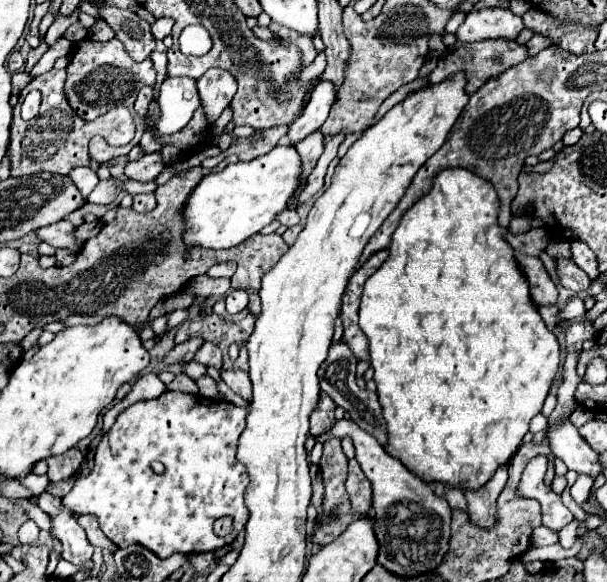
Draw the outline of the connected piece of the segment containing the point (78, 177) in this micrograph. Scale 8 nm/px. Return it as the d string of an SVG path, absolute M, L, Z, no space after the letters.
M91 167L73 169L73 171L69 173L69 177L71 177L71 181L79 187L79 191L83 193L85 199L89 197L89 193L91 193L91 191L97 187L97 183L101 181L101 179L97 177L97 171L93 171Z

